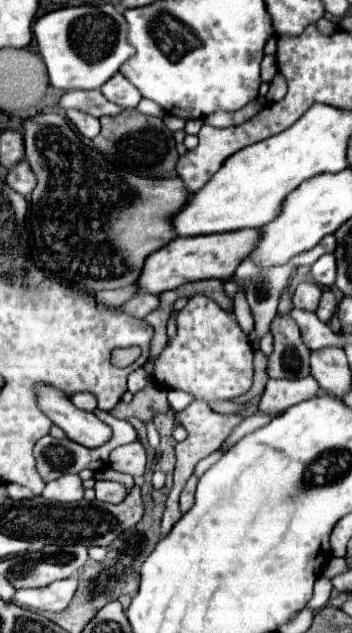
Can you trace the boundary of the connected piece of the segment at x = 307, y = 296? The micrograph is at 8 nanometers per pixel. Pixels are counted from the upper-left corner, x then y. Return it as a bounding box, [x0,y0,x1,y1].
[294,282,320,310]

